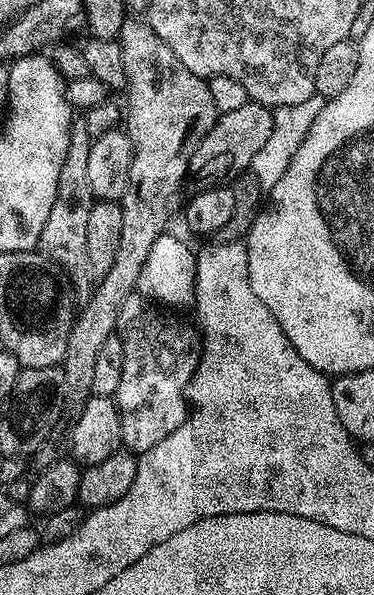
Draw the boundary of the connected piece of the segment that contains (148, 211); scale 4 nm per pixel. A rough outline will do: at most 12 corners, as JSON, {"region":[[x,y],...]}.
{"region":[[126,19],[133,148],[111,271],[59,366],[59,425],[79,422],[99,351],[134,296],[189,160],[219,116],[208,80]]}

